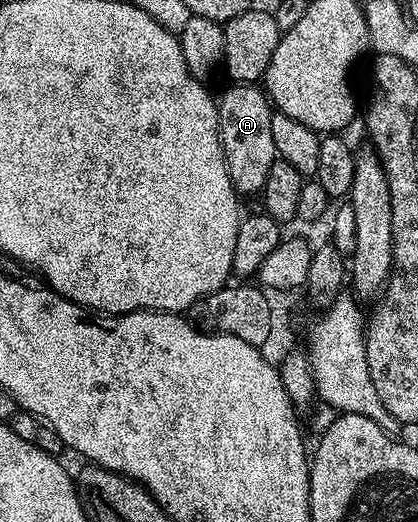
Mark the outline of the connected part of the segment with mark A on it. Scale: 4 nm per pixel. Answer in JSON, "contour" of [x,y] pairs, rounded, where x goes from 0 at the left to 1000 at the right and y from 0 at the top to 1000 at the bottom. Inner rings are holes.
{"contour":[[[555,159],[536,180],[524,180],[522,207],[526,211],[526,272],[536,303],[545,314],[545,333],[555,339],[555,354],[567,372],[620,372],[636,351],[636,339],[646,335],[646,320],[665,307],[656,282],[656,257],[646,253],[646,228],[656,215],[656,203],[641,192],[639,178],[612,159]]]}

